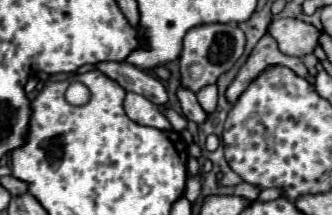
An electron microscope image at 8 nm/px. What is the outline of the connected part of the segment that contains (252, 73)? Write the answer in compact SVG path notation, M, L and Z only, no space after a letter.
M263 35L259 39L259 43L255 45L255 49L251 51L251 55L247 57L247 61L243 63L243 67L239 69L235 81L229 85L227 89L227 101L235 103L239 99L239 95L267 69L273 65L285 65L290 68L298 76L307 79L311 84L315 83L315 78L309 74L309 71L299 57L291 57L283 55L275 43L275 39L271 35Z

